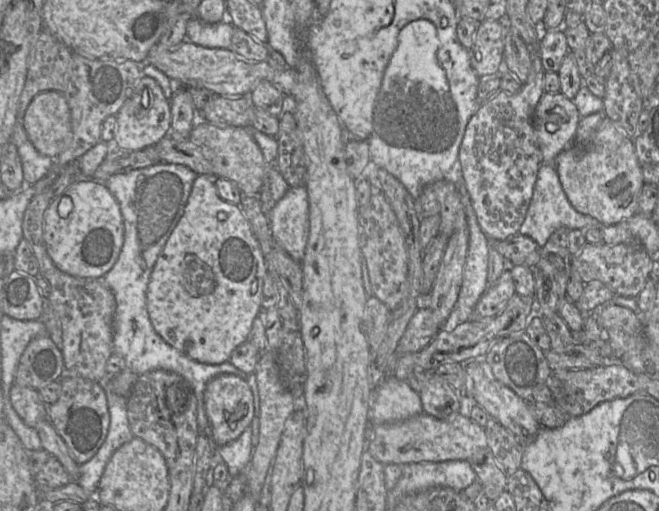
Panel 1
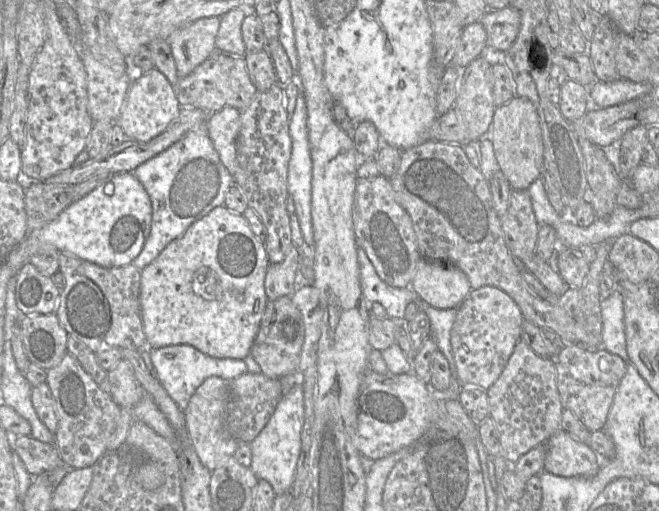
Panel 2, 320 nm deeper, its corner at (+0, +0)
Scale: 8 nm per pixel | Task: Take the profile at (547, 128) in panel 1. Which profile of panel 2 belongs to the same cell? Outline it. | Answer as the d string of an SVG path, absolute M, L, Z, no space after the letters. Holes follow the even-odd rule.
M516 95L507 104L496 108L491 128L488 132L494 146L494 152L500 170L514 190L527 190L531 184L541 178L544 171L544 145L539 116L535 105L527 98Z

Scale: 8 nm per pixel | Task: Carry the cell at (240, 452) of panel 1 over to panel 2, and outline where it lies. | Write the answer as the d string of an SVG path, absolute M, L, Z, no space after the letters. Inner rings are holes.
M299 381L282 396L266 426L250 443L252 462L249 468L259 480L269 482L276 495L291 491L302 447L301 435L304 420L303 387Z

